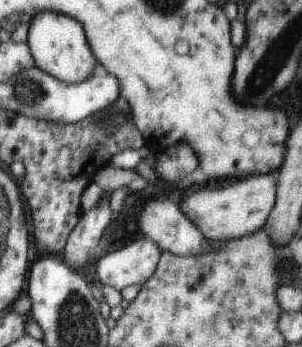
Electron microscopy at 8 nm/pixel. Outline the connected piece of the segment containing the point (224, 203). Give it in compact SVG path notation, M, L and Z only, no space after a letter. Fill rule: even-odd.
M273 173L253 175L221 189L205 189L205 191L191 193L183 201L181 209L203 231L207 239L231 241L231 239L247 237L249 233L253 235L265 225L275 205L275 191L277 191L277 179L273 177Z

